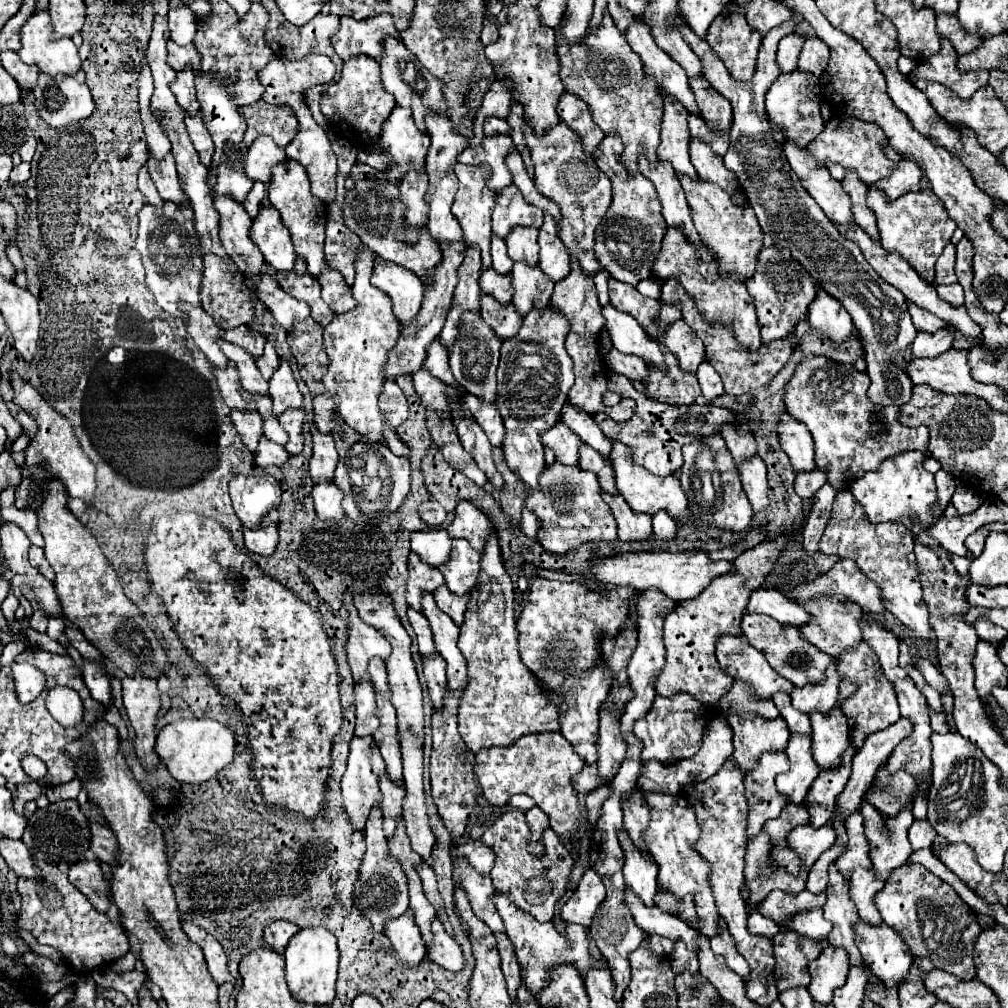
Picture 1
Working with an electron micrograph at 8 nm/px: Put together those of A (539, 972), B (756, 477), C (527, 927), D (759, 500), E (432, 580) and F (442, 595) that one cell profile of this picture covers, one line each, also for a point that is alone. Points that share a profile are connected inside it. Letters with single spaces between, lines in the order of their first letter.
A C
B D
E
F

